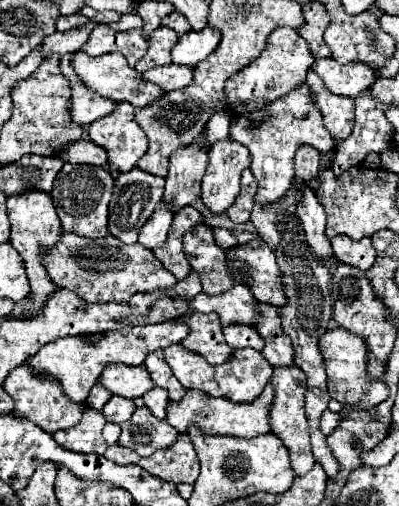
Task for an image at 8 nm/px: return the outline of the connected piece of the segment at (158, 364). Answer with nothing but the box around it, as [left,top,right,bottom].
[143,349,185,401]

